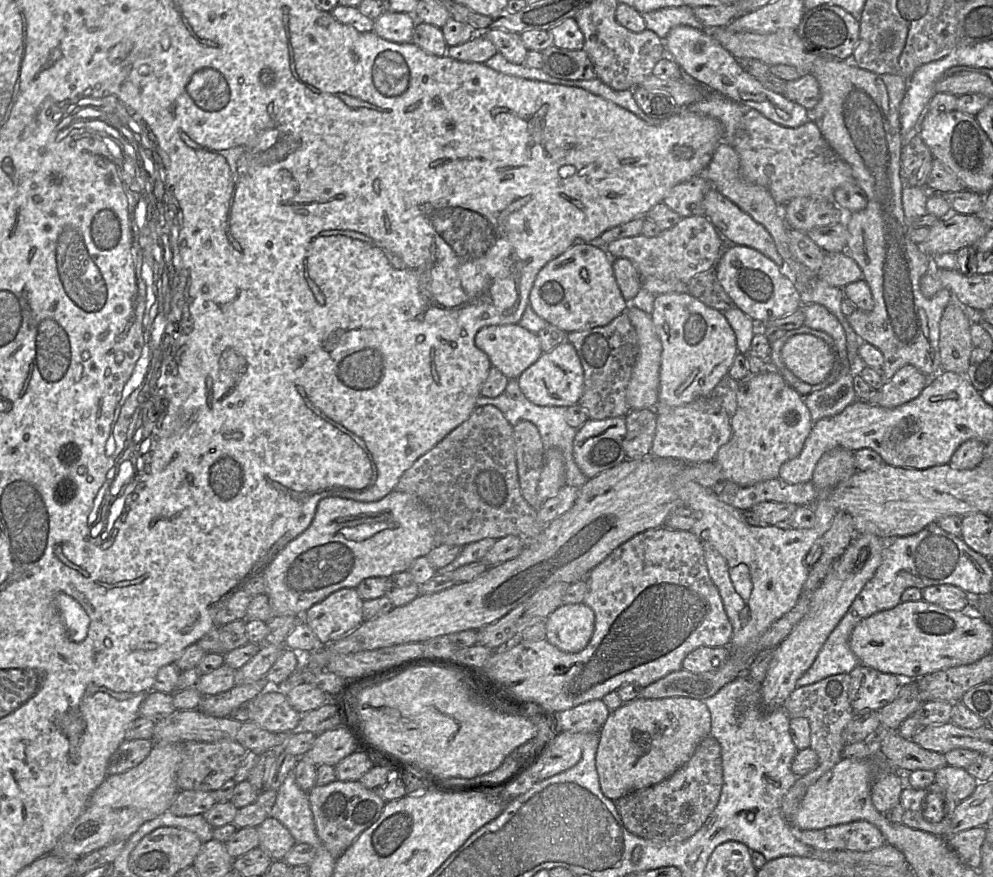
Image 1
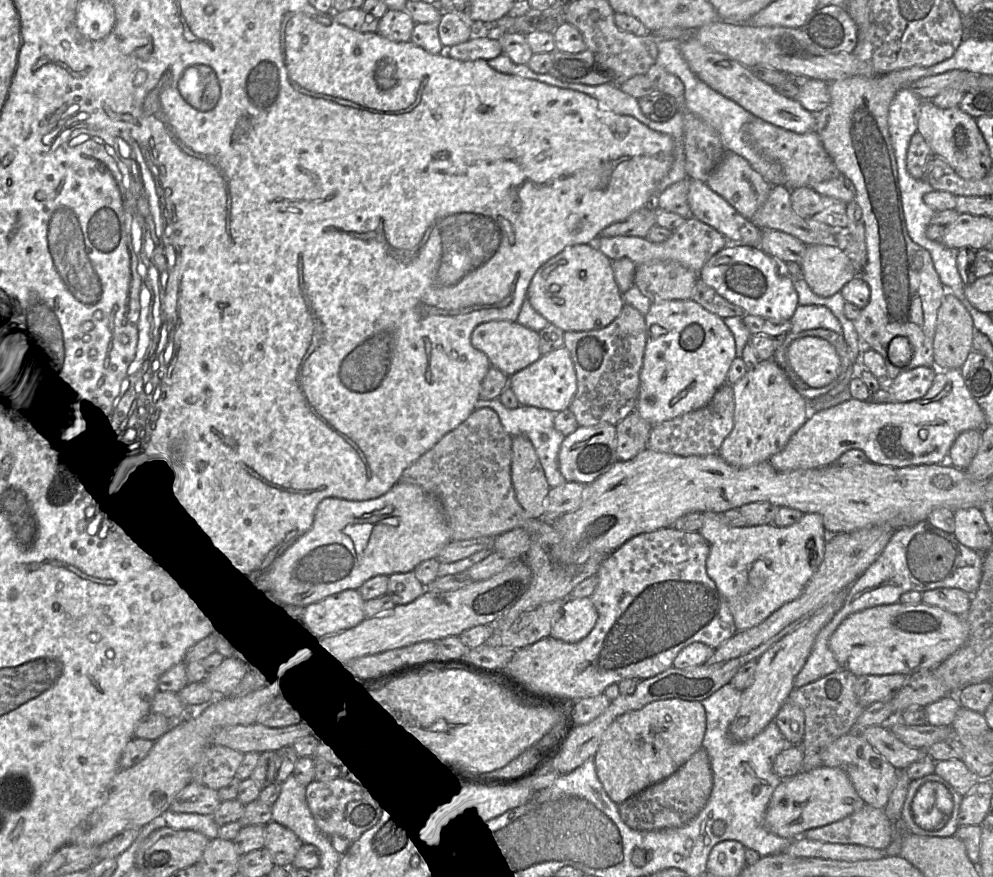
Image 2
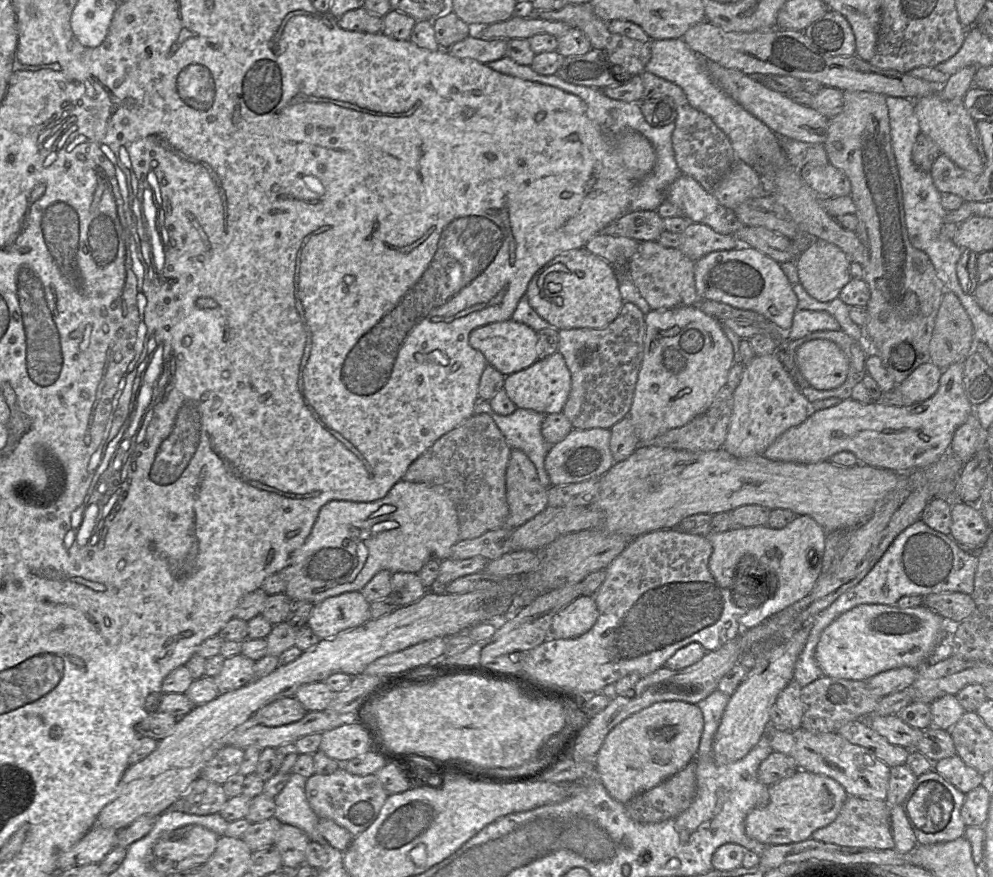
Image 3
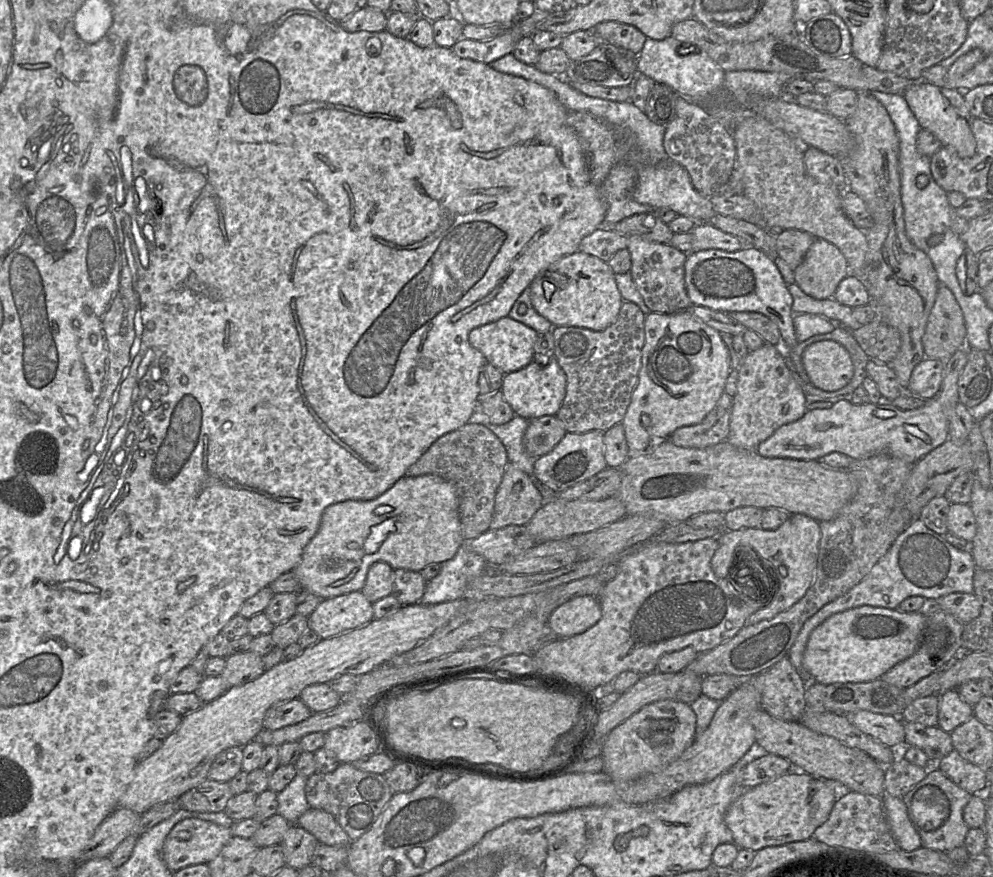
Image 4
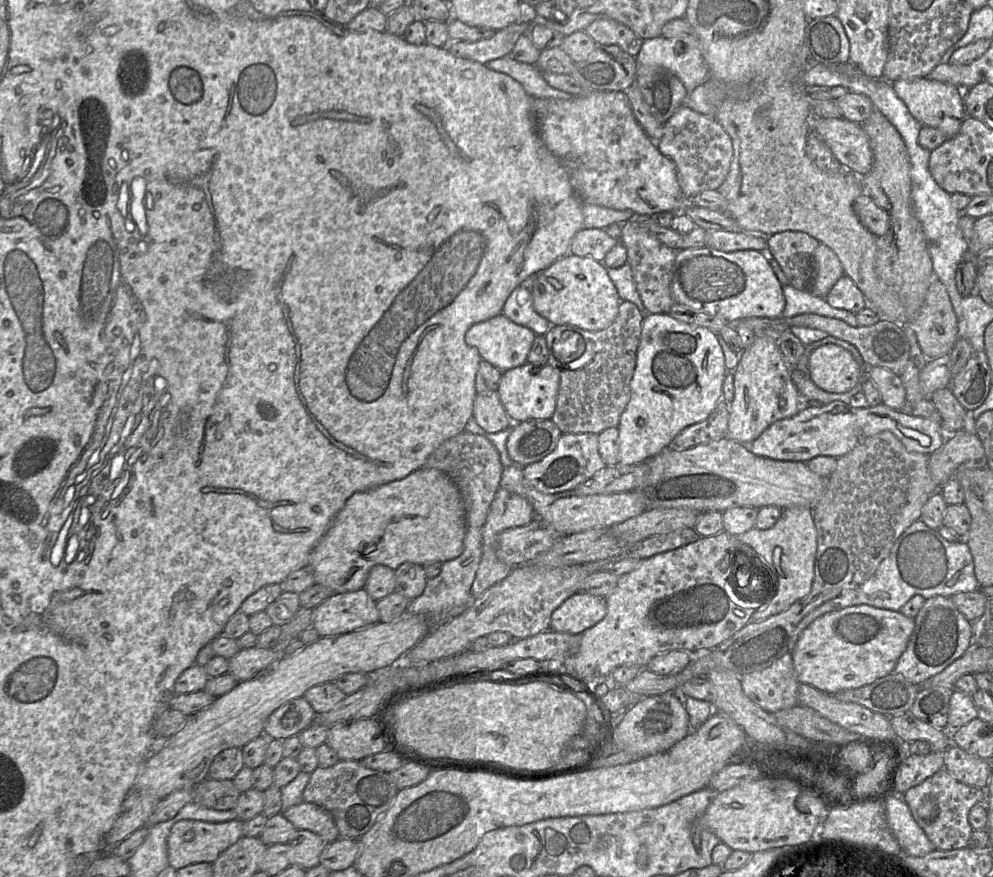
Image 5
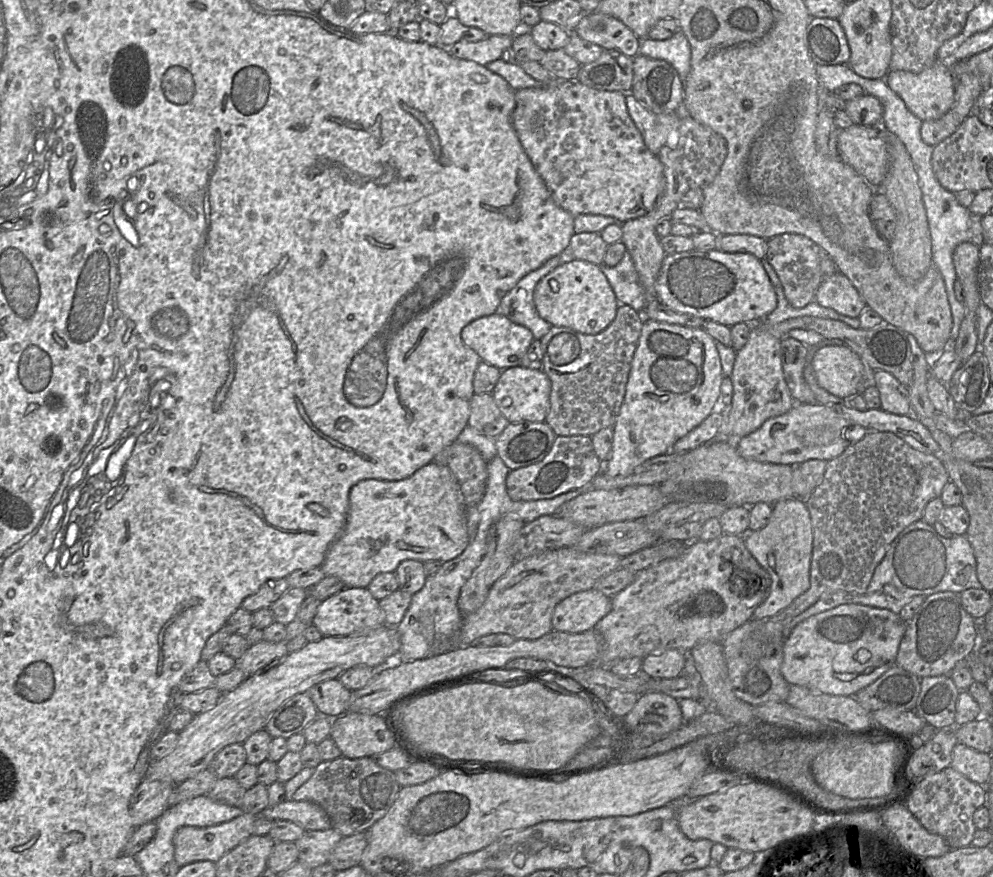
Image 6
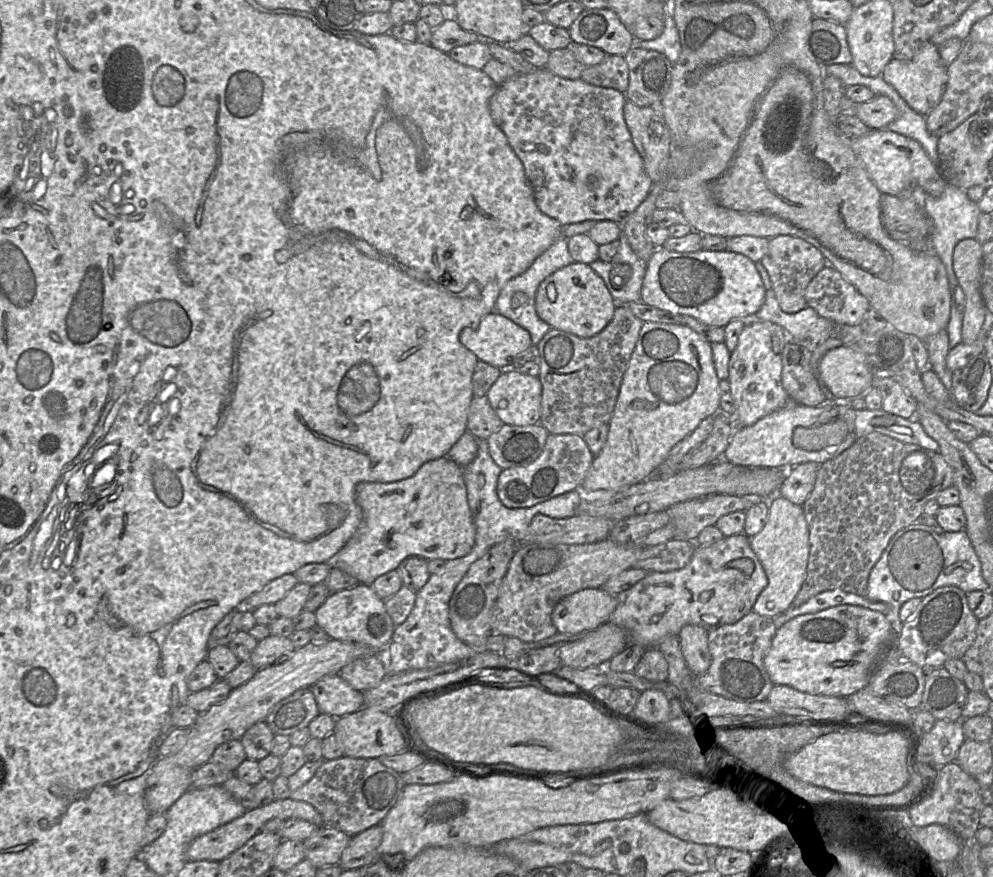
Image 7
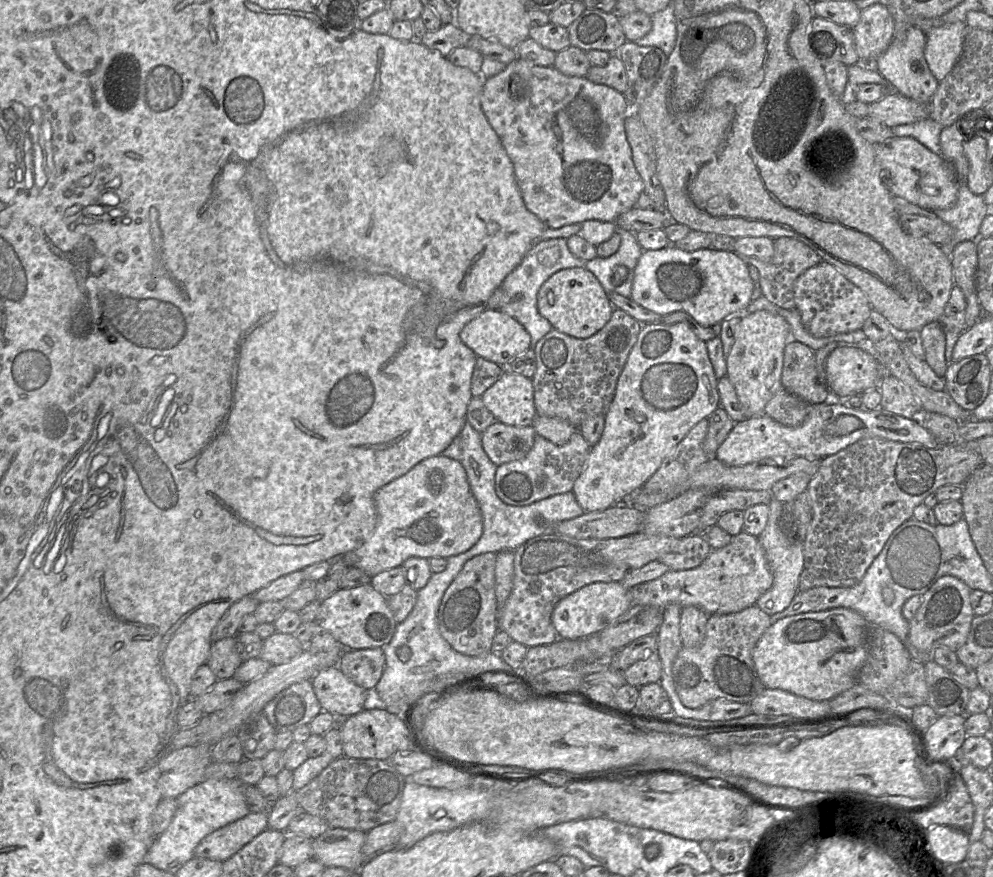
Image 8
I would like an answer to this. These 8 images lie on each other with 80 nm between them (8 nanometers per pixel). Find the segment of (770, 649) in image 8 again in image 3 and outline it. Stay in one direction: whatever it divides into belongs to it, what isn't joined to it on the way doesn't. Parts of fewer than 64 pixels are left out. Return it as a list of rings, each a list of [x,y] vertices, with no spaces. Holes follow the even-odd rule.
[[[862,604],[843,613],[822,632],[816,646],[815,658],[823,676],[846,680],[868,680],[887,670],[924,665],[945,635],[946,620],[924,605],[899,608],[896,605]]]

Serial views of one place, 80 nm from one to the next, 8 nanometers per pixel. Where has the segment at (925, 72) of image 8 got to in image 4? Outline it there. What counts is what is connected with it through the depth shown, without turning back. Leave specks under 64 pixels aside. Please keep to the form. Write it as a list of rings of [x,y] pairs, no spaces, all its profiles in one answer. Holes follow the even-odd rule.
[[[921,80],[909,87],[903,97],[921,128],[933,133],[942,146],[954,148],[961,158],[969,158],[975,154],[976,140],[970,126],[972,116],[965,103],[963,91],[938,87]]]

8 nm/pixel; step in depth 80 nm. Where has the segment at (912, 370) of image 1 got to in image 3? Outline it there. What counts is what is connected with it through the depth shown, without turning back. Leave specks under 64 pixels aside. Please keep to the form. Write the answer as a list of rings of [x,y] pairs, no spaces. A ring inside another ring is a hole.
[[[931,361],[919,365],[896,387],[907,399],[907,404],[923,402],[932,397],[939,387],[943,369]]]

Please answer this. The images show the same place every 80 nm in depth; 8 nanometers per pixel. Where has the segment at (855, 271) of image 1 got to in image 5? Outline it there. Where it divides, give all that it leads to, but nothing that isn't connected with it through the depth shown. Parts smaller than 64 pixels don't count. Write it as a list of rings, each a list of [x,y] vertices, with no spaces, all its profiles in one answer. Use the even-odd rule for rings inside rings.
[[[819,243],[813,254],[813,279],[809,292],[825,298],[843,275],[844,270],[838,256],[831,248]]]

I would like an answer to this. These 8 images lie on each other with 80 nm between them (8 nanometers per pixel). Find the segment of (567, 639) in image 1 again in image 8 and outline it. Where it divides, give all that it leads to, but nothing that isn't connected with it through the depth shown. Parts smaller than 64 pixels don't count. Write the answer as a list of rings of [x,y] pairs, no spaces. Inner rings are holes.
[[[595,582],[567,595],[555,606],[551,620],[562,639],[583,639],[605,629],[631,607],[630,589],[620,582]]]

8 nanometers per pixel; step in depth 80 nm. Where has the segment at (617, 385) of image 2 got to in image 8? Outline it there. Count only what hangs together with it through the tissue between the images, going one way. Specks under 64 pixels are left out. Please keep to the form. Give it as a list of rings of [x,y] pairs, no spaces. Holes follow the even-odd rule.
[[[614,308],[610,320],[602,329],[589,338],[575,338],[554,328],[542,337],[534,347],[536,372],[531,378],[537,415],[567,421],[578,429],[587,417],[596,414],[606,415],[614,398],[620,373],[638,339],[642,325],[627,312]]]

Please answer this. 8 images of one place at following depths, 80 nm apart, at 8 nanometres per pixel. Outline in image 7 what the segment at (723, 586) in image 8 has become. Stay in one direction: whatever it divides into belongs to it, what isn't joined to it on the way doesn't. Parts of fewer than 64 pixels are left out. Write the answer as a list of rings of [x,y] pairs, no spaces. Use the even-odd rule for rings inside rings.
[[[743,532],[737,535],[725,537],[723,540],[710,545],[710,546],[700,546],[697,547],[689,564],[680,570],[669,571],[669,572],[649,572],[648,575],[636,583],[630,589],[621,592],[616,595],[617,598],[617,607],[611,614],[609,618],[609,622],[614,623],[622,627],[630,638],[630,644],[637,644],[645,649],[649,648],[658,648],[658,645],[668,636],[679,636],[680,631],[686,625],[699,625],[705,628],[708,628],[708,632],[710,628],[716,628],[722,625],[734,624],[741,620],[744,616],[749,614],[753,606],[760,595],[760,593],[766,588],[768,585],[768,577],[757,558],[756,554],[751,548],[750,538],[746,536]]]

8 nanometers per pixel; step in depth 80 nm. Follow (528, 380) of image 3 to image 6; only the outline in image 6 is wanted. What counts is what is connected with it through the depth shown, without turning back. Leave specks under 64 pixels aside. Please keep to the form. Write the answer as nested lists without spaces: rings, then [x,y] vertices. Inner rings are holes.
[[[516,366],[501,371],[492,395],[502,415],[510,423],[544,422],[550,408],[551,381],[542,369]]]

